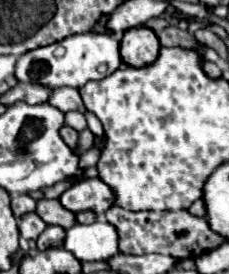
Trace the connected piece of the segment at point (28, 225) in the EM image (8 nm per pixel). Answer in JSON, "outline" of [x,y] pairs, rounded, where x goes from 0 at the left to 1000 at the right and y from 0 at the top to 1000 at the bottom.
{"outline":[[[114,777],[114,792],[79,799],[79,843],[105,872],[166,872],[166,858],[201,836],[201,814],[157,777]]]}

